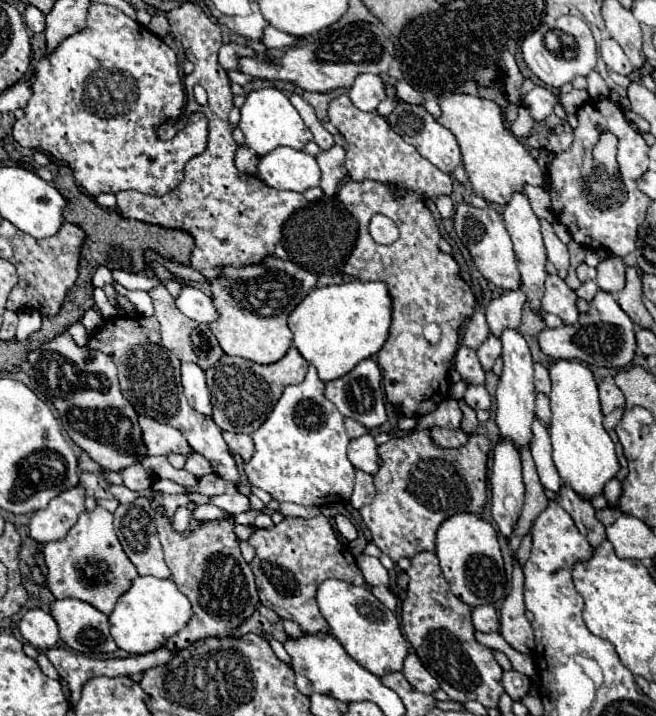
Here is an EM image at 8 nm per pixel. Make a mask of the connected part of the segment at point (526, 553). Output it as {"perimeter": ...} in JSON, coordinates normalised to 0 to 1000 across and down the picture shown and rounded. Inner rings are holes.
{"perimeter":[[[799,747],[799,753],[796,753],[796,758],[793,758],[793,764],[790,764],[790,770],[787,770],[787,784],[793,786],[793,789],[799,789],[802,784],[805,784],[805,778],[808,778],[808,761],[811,761],[811,753],[808,753],[808,747]]]}

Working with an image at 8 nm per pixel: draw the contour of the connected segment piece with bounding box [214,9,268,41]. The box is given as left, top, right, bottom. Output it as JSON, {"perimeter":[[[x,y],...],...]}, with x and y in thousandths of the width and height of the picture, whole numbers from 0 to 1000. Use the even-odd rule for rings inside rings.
{"perimeter":[[[387,13],[384,21],[375,21],[375,24],[348,24],[335,15],[326,15],[326,24],[332,27],[332,32],[354,41],[360,49],[366,49],[372,54],[381,54],[381,57],[399,57],[402,38],[409,35],[393,13]]]}

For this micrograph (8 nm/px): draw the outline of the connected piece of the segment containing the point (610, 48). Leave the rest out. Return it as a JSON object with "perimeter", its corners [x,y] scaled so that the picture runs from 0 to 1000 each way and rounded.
{"perimeter":[[[927,54],[927,57],[915,60],[915,77],[918,77],[921,88],[927,91],[927,96],[936,99],[936,102],[960,105],[966,99],[960,85],[957,85],[957,80],[948,71],[948,66],[936,54]]]}

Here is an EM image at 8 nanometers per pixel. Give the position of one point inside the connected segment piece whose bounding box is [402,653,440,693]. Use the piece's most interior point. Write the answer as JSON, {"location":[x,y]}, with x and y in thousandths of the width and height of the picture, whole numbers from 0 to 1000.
{"location":[631,937]}

